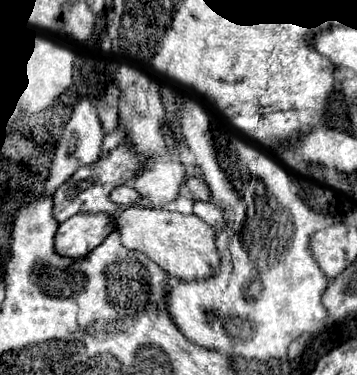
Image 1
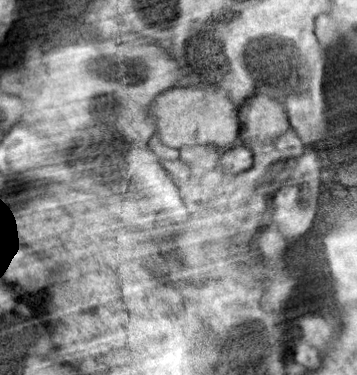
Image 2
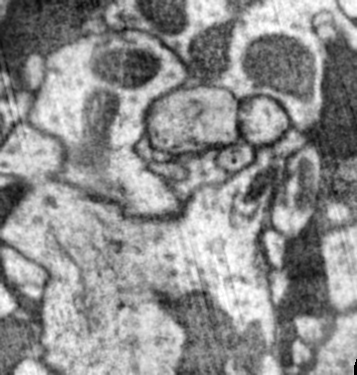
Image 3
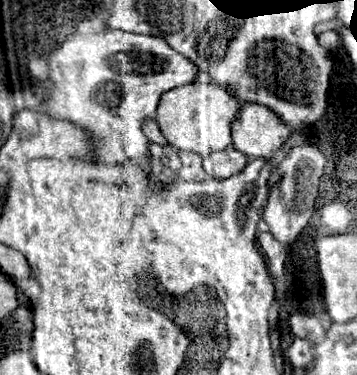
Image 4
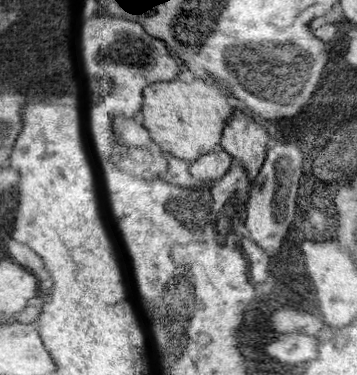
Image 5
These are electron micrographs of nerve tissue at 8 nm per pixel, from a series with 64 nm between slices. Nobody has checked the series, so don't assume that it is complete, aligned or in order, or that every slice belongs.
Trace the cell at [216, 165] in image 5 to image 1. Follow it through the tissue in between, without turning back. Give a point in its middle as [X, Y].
[122, 194]

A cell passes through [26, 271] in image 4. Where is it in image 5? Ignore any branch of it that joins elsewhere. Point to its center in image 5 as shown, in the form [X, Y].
[30, 261]

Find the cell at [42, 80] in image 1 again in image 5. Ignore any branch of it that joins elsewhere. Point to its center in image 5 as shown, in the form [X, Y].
[332, 268]

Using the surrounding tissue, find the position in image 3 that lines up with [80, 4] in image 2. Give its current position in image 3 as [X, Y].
[82, 2]

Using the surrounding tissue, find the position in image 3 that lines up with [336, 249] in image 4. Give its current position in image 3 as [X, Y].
[340, 246]

